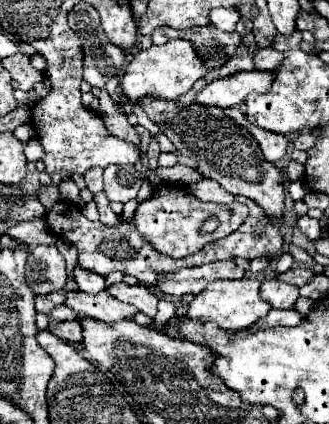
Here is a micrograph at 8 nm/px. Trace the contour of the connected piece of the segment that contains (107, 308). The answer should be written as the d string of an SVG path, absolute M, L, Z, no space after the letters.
M74 289L74 291L68 291L64 305L78 313L90 315L98 321L104 321L104 323L114 323L118 319L130 319L136 313L136 307L130 307L128 303L118 301L106 291L98 295L88 295L88 293Z

